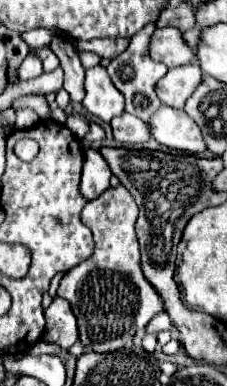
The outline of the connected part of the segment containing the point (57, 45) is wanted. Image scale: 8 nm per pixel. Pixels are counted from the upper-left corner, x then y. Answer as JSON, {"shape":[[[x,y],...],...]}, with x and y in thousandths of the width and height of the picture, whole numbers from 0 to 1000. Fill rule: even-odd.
{"shape":[[[247,96],[220,111],[220,127],[256,142],[264,168],[282,179],[282,231],[308,241],[308,262],[361,262],[370,256],[370,184],[379,179],[361,174],[344,137],[282,96]]]}

